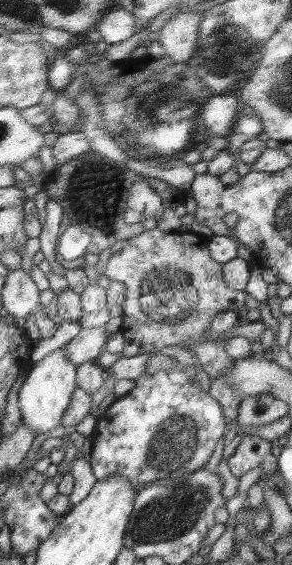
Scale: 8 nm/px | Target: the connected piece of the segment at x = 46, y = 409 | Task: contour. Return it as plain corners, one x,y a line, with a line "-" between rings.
62,347
29,367
30,373
20,390
22,421
40,435
64,425
64,416
71,408
76,390
79,388
79,365
72,362
68,348

